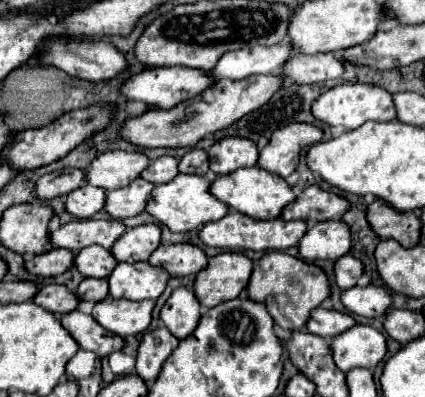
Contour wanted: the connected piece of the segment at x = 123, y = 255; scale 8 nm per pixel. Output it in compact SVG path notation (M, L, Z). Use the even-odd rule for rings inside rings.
M144 224L126 230L112 246L112 254L118 262L148 260L148 256L160 246L160 234L162 230L158 224Z

